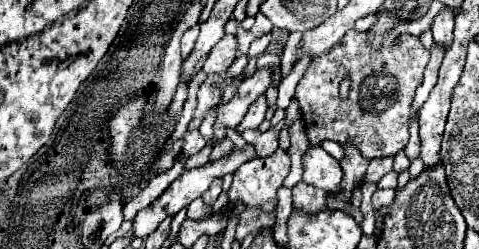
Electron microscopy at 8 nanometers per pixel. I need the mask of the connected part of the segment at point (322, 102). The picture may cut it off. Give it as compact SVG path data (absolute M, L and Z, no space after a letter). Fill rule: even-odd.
M349 30L343 40L339 40L339 44L335 44L335 48L331 48L331 52L327 52L327 56L317 56L305 76L301 78L301 82L297 84L295 90L295 98L299 102L303 120L305 120L305 128L307 128L307 136L311 146L319 144L321 140L335 140L335 142L345 142L351 140L365 158L373 160L373 158L381 158L381 156L395 156L401 148L405 148L407 140L409 140L409 106L415 94L415 88L421 84L423 80L423 70L429 62L429 50L425 50L419 42L417 36L411 34L399 34L399 38L395 40L395 44L385 44L381 50L373 50L369 46L365 46L365 32L357 32L357 30ZM349 74L351 76L351 90L349 90L349 98L341 100L339 98L339 82L341 78Z

